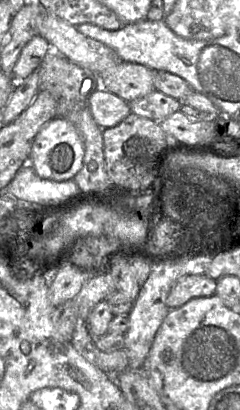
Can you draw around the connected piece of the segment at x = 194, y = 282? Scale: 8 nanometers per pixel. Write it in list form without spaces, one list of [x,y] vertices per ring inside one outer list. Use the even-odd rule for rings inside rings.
[[[188,274],[174,283],[166,299],[166,305],[169,310],[176,309],[193,298],[214,294],[216,294],[216,280],[206,274]]]

